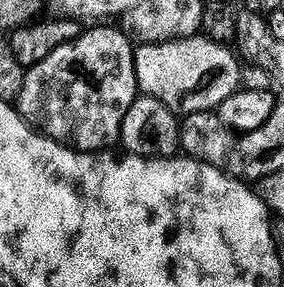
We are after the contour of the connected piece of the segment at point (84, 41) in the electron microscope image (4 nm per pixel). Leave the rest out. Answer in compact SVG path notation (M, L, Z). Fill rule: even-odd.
M99 25L97 29L86 30L82 36L67 43L64 47L59 47L53 51L49 58L44 62L35 64L33 68L26 70L24 85L17 98L17 108L20 114L34 128L41 130L43 135L51 137L54 141L70 142L73 135L77 135L79 142L77 147L80 152L104 152L105 150L114 148L120 142L123 129L123 120L129 111L129 107L139 95L137 76L131 71L127 73L119 73L114 79L111 77L115 71L119 70L121 65L127 64L132 66L135 60L135 52L132 38L128 37L121 31L113 27L105 27L109 25ZM110 105L117 105L117 112L111 112Z

